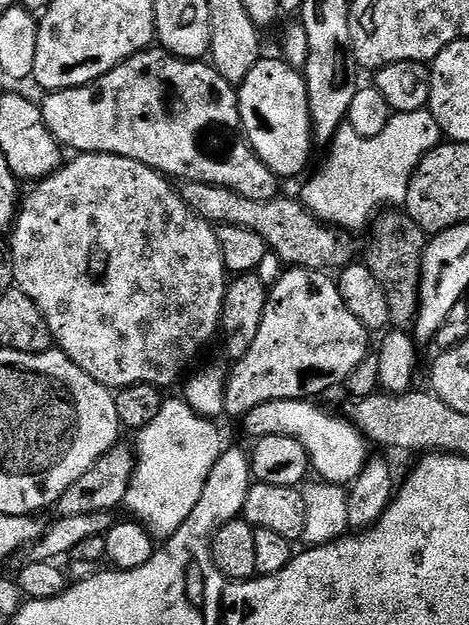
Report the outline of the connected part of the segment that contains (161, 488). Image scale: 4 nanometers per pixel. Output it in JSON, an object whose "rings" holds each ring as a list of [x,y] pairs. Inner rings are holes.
{"rings":[[[165,399],[162,410],[158,410],[154,422],[150,426],[139,429],[137,440],[134,440],[136,462],[132,474],[128,478],[128,489],[123,507],[129,508],[131,515],[139,520],[153,537],[167,538],[173,536],[190,518],[190,510],[198,506],[198,497],[206,486],[206,478],[210,478],[210,470],[214,470],[214,462],[218,462],[222,451],[220,432],[211,419],[199,416],[183,399]]]}

